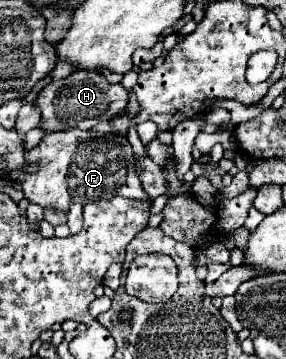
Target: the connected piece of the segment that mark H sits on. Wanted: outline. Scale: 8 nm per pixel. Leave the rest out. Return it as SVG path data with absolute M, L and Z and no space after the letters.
M76 70L64 80L46 84L36 102L42 110L40 126L44 126L48 132L68 130L68 128L92 130L96 124L114 118L118 112L124 112L128 104L128 92L124 90L122 84L110 84L98 72Z

